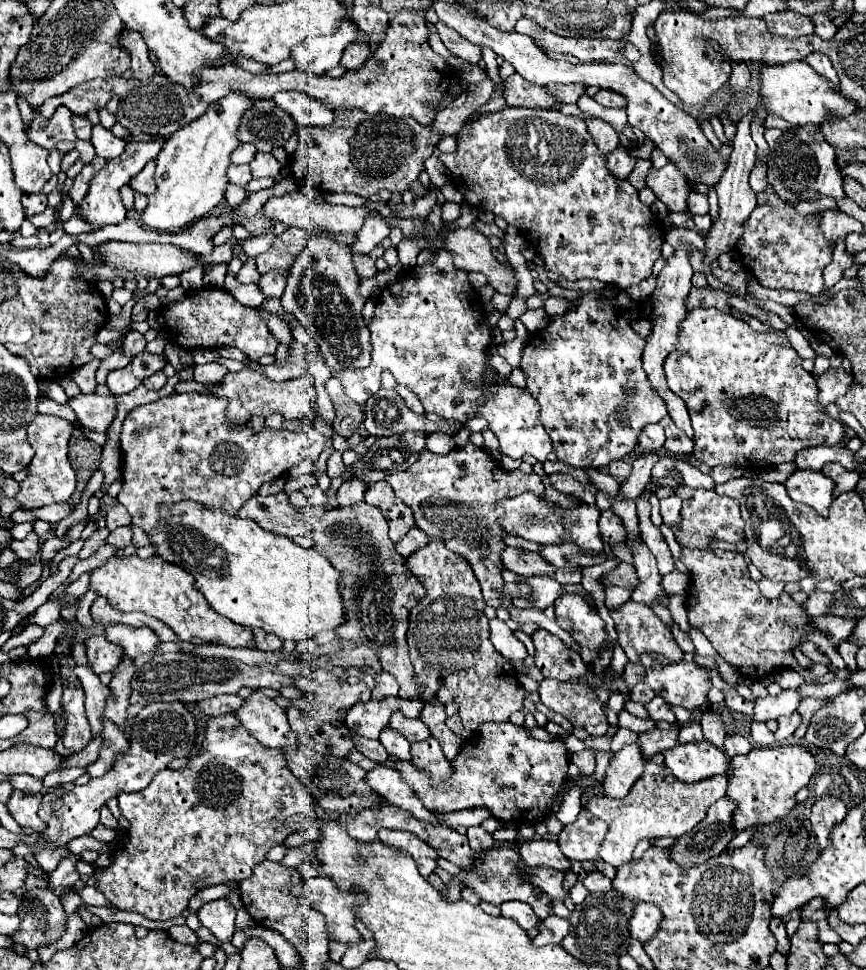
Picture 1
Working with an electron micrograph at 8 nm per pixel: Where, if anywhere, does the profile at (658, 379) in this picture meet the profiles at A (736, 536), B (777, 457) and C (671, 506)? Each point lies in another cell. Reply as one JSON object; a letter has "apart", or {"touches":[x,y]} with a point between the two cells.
{"A":"apart","B":{"touches":[666,379]},"C":"apart"}

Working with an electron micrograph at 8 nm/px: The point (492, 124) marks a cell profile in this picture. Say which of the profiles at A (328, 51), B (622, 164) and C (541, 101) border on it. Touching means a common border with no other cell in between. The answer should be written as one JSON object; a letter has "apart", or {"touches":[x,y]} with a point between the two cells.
{"A":"apart","B":{"touches":[612,173]},"C":{"touches":[529,108]}}

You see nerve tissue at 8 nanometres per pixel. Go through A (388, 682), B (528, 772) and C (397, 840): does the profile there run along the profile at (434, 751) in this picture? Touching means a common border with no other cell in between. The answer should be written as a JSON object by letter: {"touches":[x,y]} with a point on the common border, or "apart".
{"A":"apart","B":{"touches":[429,773]},"C":"apart"}

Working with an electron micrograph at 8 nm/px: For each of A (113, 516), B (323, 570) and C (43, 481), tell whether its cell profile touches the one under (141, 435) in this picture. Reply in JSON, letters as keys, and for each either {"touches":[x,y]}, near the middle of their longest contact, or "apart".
{"A":{"touches":[125,509]},"B":{"touches":[198,504]},"C":"apart"}

